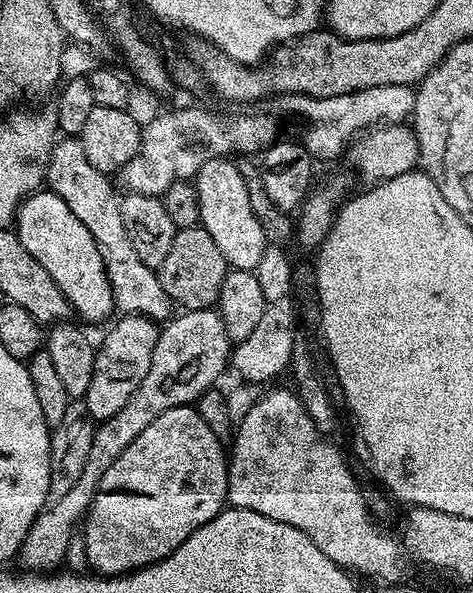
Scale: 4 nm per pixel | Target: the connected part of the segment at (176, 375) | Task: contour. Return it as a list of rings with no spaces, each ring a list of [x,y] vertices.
[[[214,307],[192,308],[178,314],[172,315],[160,327],[157,346],[153,346],[153,362],[149,362],[149,374],[145,374],[141,386],[133,390],[133,398],[129,398],[113,418],[96,427],[85,470],[81,470],[77,482],[73,482],[73,487],[60,500],[48,503],[33,522],[25,542],[19,547],[17,564],[23,567],[20,569],[31,574],[47,574],[58,569],[62,565],[59,563],[67,560],[70,538],[76,535],[81,518],[86,517],[87,508],[99,491],[101,478],[105,478],[105,470],[117,462],[121,450],[125,450],[125,446],[129,446],[129,442],[133,442],[149,422],[157,422],[165,410],[194,405],[201,394],[220,383],[219,375],[228,371],[233,342],[218,311]]]

